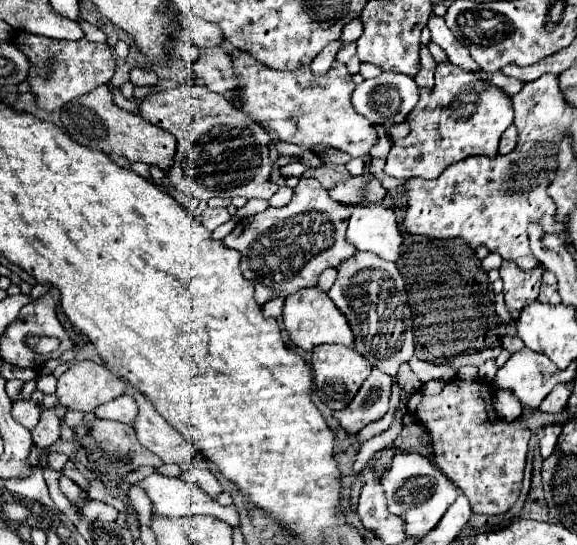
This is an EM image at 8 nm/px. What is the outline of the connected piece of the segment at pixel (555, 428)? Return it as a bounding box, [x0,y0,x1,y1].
[539,421,561,459]

